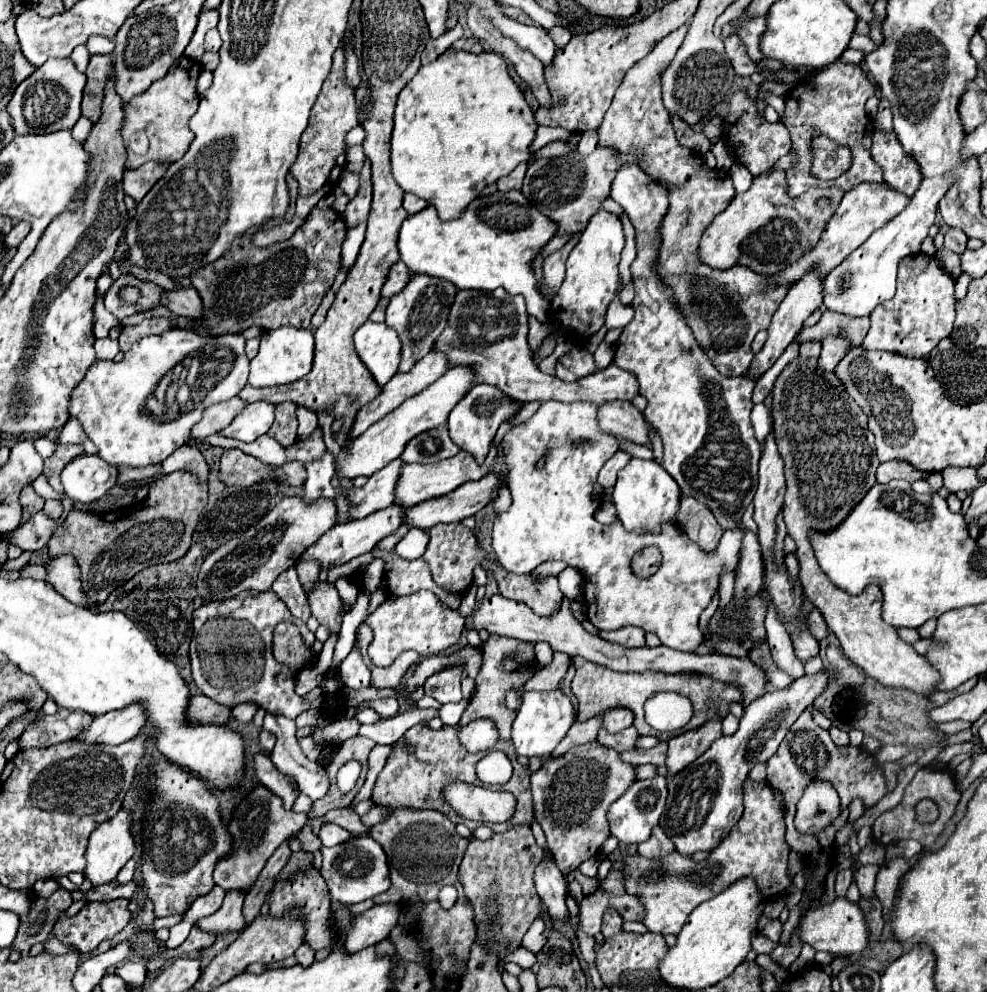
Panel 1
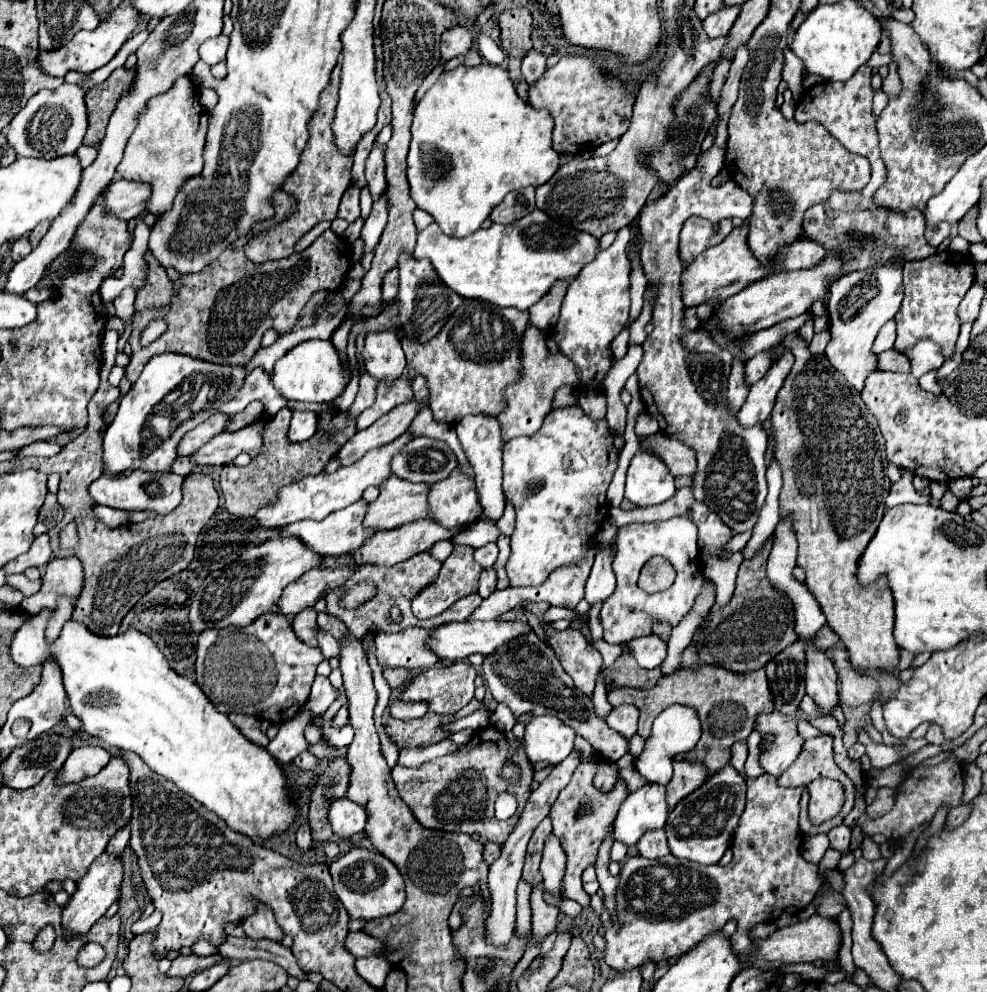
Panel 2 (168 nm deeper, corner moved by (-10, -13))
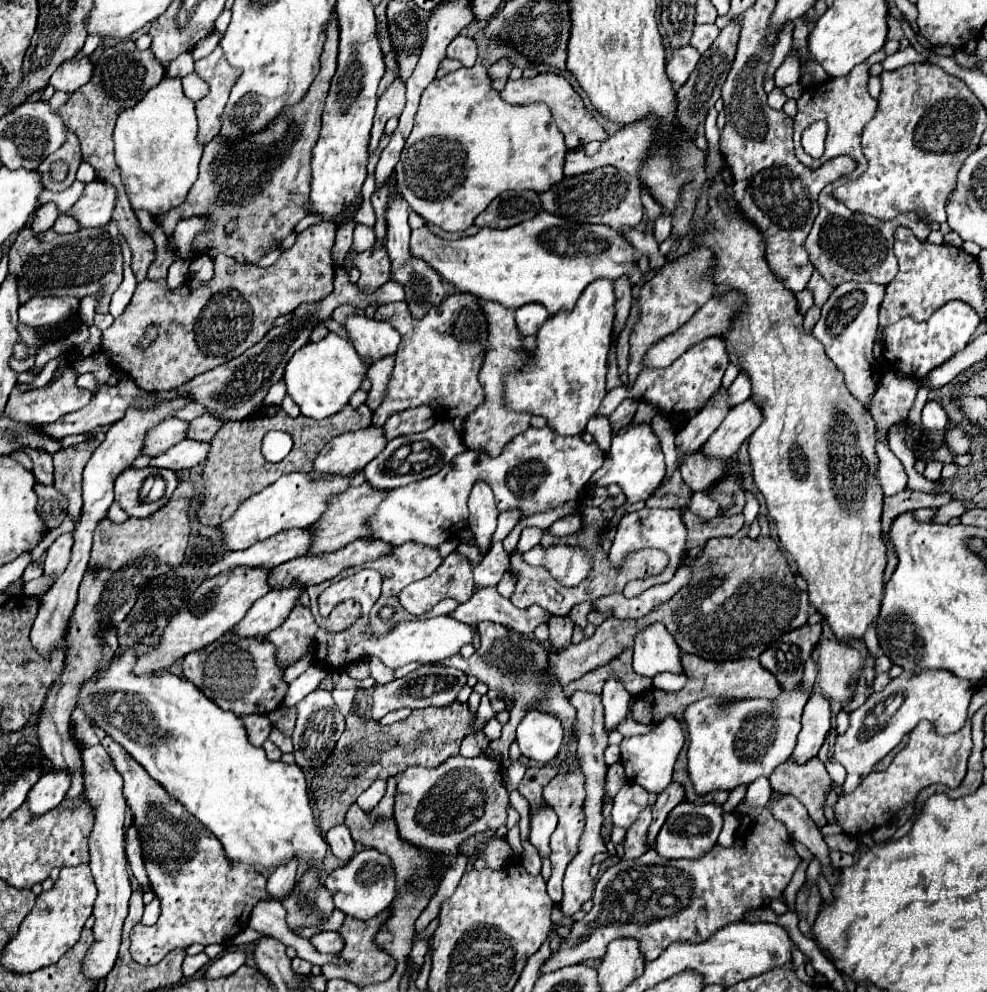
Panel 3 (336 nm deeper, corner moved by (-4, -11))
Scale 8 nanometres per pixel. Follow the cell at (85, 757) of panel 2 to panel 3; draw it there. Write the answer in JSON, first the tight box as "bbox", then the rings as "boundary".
{"bbox":[28,769,70,815],"boundary":[[[50,769],[46,775],[42,775],[28,793],[32,815],[42,815],[54,809],[66,797],[66,789],[70,789],[70,771]]]}

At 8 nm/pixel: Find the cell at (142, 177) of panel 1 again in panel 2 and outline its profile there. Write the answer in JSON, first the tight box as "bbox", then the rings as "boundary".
{"bbox":[104,179,150,221],"boundary":[[[114,179],[108,185],[106,197],[104,197],[104,209],[116,219],[130,221],[144,209],[148,201],[148,193],[150,189],[144,183]]]}

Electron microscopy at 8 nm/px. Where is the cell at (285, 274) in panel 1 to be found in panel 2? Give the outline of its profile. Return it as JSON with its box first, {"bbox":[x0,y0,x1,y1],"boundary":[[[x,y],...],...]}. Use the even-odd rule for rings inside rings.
{"bbox":[126,229,352,383],"boundary":[[[326,229],[306,251],[262,265],[254,265],[244,257],[242,247],[246,241],[248,235],[240,235],[200,273],[180,275],[180,279],[172,283],[174,297],[164,309],[142,309],[134,313],[132,333],[128,337],[134,355],[126,369],[130,383],[136,383],[136,377],[140,377],[150,357],[166,351],[184,353],[218,365],[242,367],[254,357],[268,327],[274,327],[280,331],[280,335],[284,335],[288,329],[292,329],[292,325],[296,325],[296,317],[312,293],[320,289],[336,291],[340,281],[344,283],[348,277],[352,249],[330,229]],[[158,317],[168,321],[168,331],[152,345],[142,347],[140,333],[148,321]]]}

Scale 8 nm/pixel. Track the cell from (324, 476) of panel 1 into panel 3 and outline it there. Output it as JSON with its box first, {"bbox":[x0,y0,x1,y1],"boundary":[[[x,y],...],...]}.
{"bbox":[208,529,312,577],"boundary":[[[290,529],[280,531],[278,535],[272,535],[270,539],[264,539],[262,543],[254,543],[246,551],[234,551],[226,557],[218,559],[210,571],[208,577],[218,575],[230,567],[246,565],[246,567],[276,567],[280,563],[286,563],[294,557],[308,555],[312,547],[312,529]]]}

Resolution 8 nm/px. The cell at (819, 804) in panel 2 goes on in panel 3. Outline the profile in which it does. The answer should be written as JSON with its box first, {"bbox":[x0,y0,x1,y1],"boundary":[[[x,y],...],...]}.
{"bbox":[542,801,802,973],"boundary":[[[746,801],[732,815],[740,819],[742,827],[730,849],[716,844],[710,855],[700,859],[662,859],[650,849],[638,859],[622,859],[608,867],[596,883],[594,907],[572,927],[566,943],[562,941],[560,949],[544,963],[542,973],[586,959],[602,959],[608,943],[624,937],[638,939],[648,963],[658,959],[670,943],[702,943],[720,927],[742,921],[750,909],[760,909],[774,899],[784,903],[784,889],[802,861],[784,823],[774,819],[770,807],[750,807]]]}

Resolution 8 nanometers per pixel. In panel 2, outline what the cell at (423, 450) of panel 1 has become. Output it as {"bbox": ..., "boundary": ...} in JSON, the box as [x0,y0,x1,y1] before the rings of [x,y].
{"bbox":[392,437,458,483],"boundary":[[[418,437],[406,443],[392,457],[392,475],[410,483],[438,483],[446,479],[458,465],[454,451],[438,439]]]}

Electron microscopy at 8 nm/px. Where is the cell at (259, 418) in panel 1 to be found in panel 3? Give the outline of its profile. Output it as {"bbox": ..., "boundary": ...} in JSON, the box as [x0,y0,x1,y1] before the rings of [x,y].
{"bbox":[150,439,210,471],"boundary":[[[184,439],[182,443],[174,445],[170,451],[154,457],[150,465],[172,471],[192,469],[196,465],[202,465],[208,459],[208,453],[210,453],[210,443],[194,443],[194,439]]]}

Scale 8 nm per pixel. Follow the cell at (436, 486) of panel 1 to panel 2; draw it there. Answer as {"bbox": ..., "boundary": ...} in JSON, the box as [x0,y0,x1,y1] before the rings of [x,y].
{"bbox":[364,477,430,531],"boundary":[[[388,477],[380,485],[378,499],[368,503],[364,527],[374,531],[390,531],[424,517],[428,489],[430,485],[424,483],[412,485],[410,481]]]}

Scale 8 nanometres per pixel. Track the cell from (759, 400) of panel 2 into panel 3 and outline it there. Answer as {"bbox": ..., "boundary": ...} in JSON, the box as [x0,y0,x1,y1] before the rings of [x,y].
{"bbox":[702,399,762,459],"boundary":[[[752,399],[732,407],[722,425],[704,443],[702,453],[708,457],[728,459],[754,433],[754,429],[758,429],[758,423],[762,423],[762,411]]]}

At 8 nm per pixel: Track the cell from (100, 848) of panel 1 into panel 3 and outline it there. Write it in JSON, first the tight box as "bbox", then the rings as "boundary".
{"bbox":[2,863,98,973],"boundary":[[[88,863],[78,867],[62,867],[54,887],[38,895],[38,901],[22,921],[18,935],[6,945],[6,951],[2,953],[2,965],[16,973],[30,973],[40,967],[54,965],[78,941],[88,917],[92,915],[96,895],[98,891],[94,887]]]}

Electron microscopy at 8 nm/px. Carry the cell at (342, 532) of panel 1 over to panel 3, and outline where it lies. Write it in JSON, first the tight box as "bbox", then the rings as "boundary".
{"bbox":[234,587,304,637],"boundary":[[[290,587],[290,591],[270,591],[250,607],[246,617],[234,627],[234,633],[242,637],[266,637],[286,621],[286,615],[290,615],[290,611],[300,603],[302,593],[304,587],[302,591],[298,591],[298,587]]]}

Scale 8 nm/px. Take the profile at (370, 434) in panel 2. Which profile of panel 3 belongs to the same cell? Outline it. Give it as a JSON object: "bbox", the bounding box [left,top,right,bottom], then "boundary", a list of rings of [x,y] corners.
{"bbox":[312,427,384,475],"boundary":[[[368,427],[366,431],[352,431],[332,439],[316,457],[312,475],[332,473],[350,475],[350,471],[364,469],[384,447],[384,427]]]}

